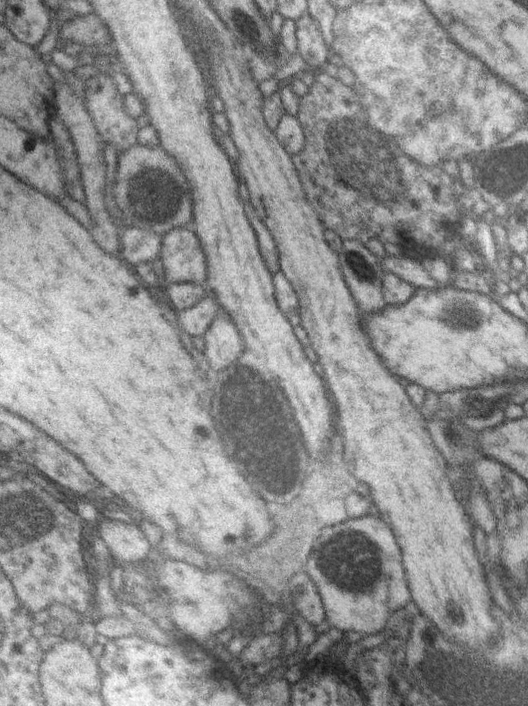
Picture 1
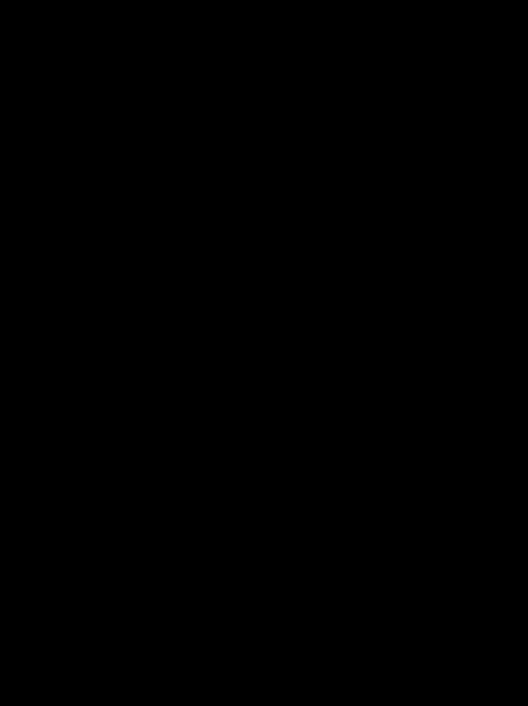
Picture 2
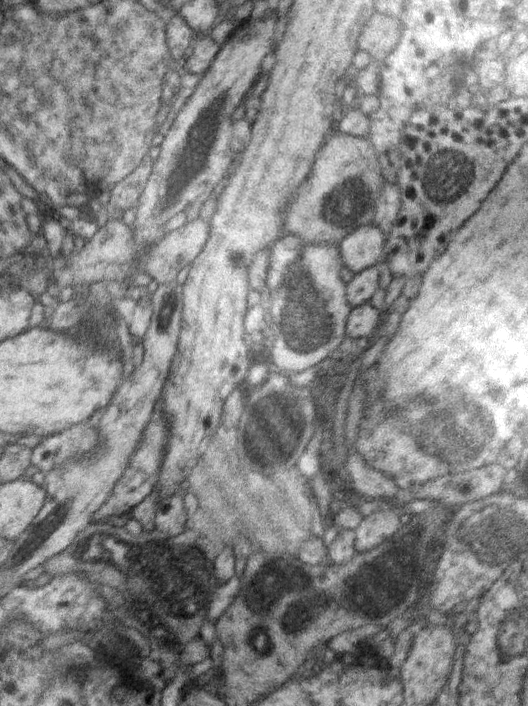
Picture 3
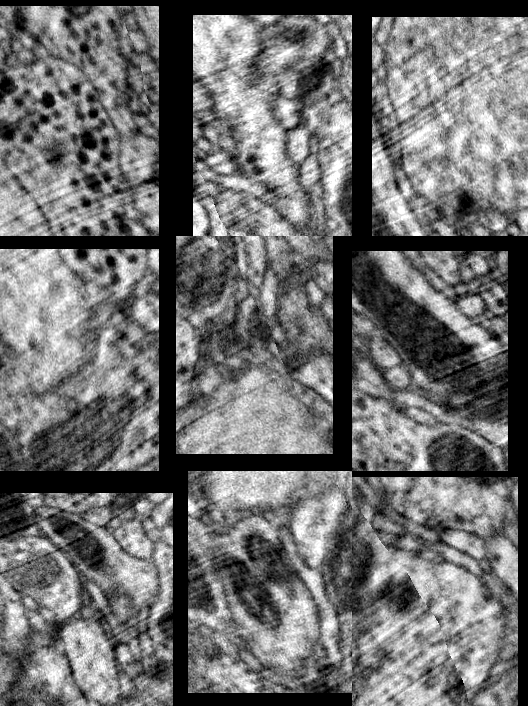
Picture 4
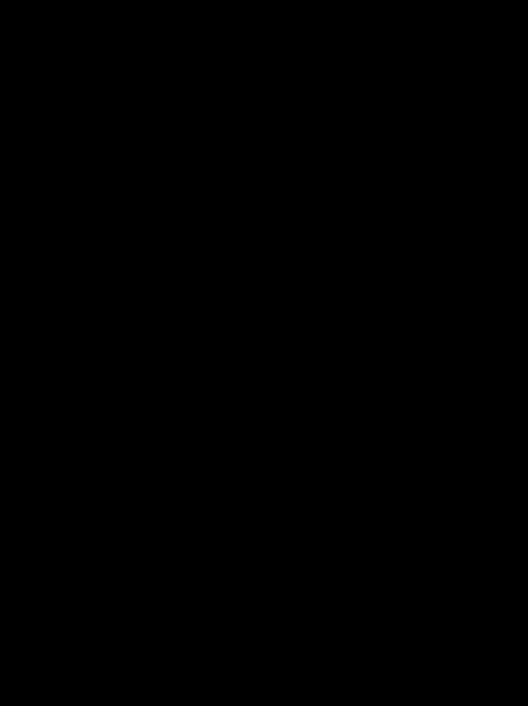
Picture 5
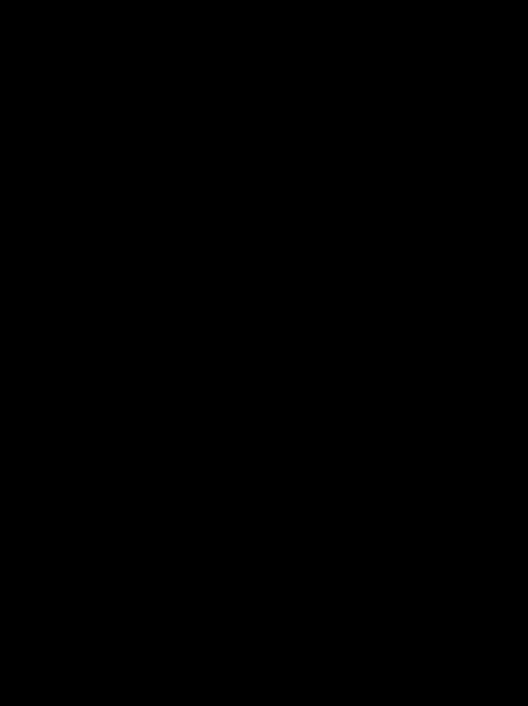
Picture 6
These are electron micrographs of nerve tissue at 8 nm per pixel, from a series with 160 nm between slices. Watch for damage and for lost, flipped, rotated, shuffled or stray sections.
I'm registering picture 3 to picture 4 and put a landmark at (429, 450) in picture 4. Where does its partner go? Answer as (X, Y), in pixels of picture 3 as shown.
(109, 433)

